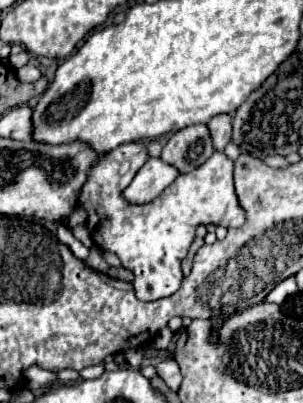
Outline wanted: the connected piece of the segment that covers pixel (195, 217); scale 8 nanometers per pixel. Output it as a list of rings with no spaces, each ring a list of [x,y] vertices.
[[[128,142],[128,144],[120,144],[116,150],[104,154],[102,158],[98,158],[98,162],[90,168],[88,172],[88,180],[82,186],[80,194],[78,194],[78,206],[86,210],[88,220],[86,220],[86,228],[94,240],[94,244],[100,250],[112,252],[122,260],[122,266],[128,268],[134,274],[134,292],[138,300],[144,302],[152,302],[152,300],[160,300],[166,296],[172,296],[174,292],[178,292],[184,274],[182,274],[182,260],[188,254],[190,244],[194,242],[196,236],[196,228],[202,226],[224,226],[224,228],[240,228],[246,222],[246,214],[244,208],[240,206],[238,198],[236,198],[236,190],[234,190],[234,180],[232,180],[232,168],[234,162],[226,158],[224,152],[214,152],[202,166],[198,166],[196,170],[188,172],[188,174],[180,174],[156,200],[152,200],[150,204],[132,204],[128,202],[122,192],[128,188],[128,182],[132,182],[132,178],[136,176],[136,172],[144,166],[144,162],[148,162],[148,148],[142,142]]]

